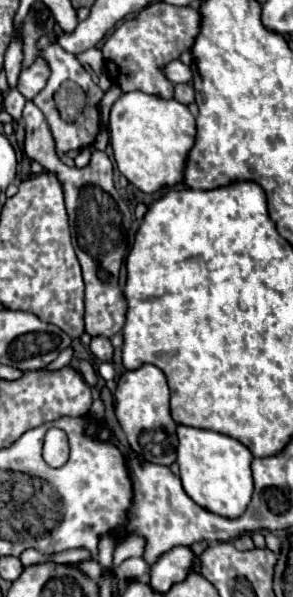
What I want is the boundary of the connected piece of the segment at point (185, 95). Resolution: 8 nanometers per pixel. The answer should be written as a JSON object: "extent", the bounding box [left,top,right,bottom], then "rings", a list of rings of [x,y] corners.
{"extent":[175,83,195,105],"rings":[[[183,83],[183,85],[175,85],[175,99],[183,105],[189,105],[195,101],[195,91],[191,83]]]}

